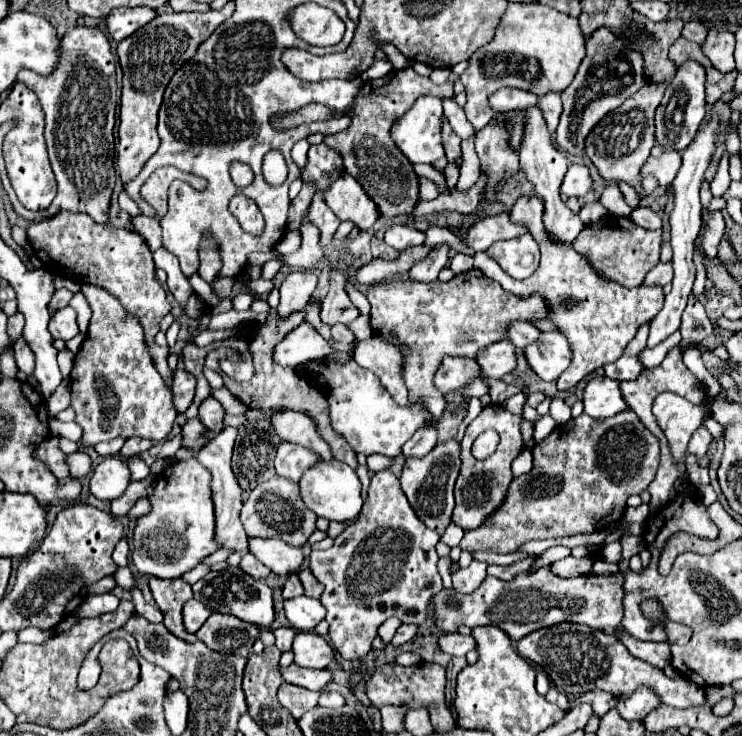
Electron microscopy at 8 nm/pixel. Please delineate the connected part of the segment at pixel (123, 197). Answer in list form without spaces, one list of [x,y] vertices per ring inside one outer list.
[[[124,191],[119,194],[118,203],[121,209],[128,213],[131,217],[141,214],[136,202],[134,202],[134,200],[132,200]]]

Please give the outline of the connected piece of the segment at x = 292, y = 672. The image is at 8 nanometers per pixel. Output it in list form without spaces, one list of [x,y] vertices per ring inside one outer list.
[[[298,664],[280,668],[280,674],[282,674],[284,682],[304,686],[308,690],[322,690],[332,680],[330,670],[310,670],[310,668],[302,668]]]

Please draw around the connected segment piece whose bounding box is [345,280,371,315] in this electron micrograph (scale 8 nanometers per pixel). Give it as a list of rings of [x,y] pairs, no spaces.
[[[348,280],[348,282],[346,282],[345,290],[352,303],[360,310],[361,314],[370,315],[370,303],[366,296],[356,288],[353,281]]]

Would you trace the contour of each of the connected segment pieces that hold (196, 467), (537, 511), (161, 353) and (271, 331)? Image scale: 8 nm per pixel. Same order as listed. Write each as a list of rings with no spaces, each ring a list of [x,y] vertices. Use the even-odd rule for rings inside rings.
[[[196,460],[168,464],[150,496],[152,512],[136,522],[132,560],[142,574],[158,578],[180,578],[206,556],[216,552],[220,544],[214,540],[214,504],[210,488],[210,472]]]
[[[624,410],[604,420],[594,420],[586,414],[572,418],[538,442],[532,448],[532,454],[532,472],[512,480],[502,508],[484,526],[464,534],[460,542],[462,550],[508,554],[516,552],[528,540],[592,534],[620,522],[628,496],[640,494],[654,480],[660,446],[658,438],[640,422],[640,418],[636,418],[632,410]],[[602,434],[614,434],[606,442],[606,468],[600,468]]]
[[[62,210],[60,214],[48,220],[34,222],[28,228],[28,242],[46,270],[78,284],[96,284],[108,290],[122,302],[122,306],[130,314],[140,318],[152,362],[164,382],[170,386],[170,370],[166,364],[168,348],[160,348],[158,344],[154,344],[154,334],[160,330],[160,320],[170,312],[170,304],[166,300],[164,288],[154,276],[156,268],[152,252],[144,238],[134,231],[95,223],[87,214]]]
[[[272,308],[270,310],[270,316],[268,316],[268,322],[260,328],[258,336],[248,344],[248,352],[252,354],[252,360],[254,360],[254,378],[250,382],[234,382],[232,378],[228,378],[220,366],[218,366],[218,360],[220,358],[228,358],[232,356],[234,352],[226,346],[220,346],[216,350],[210,350],[208,356],[206,356],[206,366],[216,370],[218,374],[222,374],[224,378],[224,386],[248,408],[274,408],[274,406],[284,406],[288,410],[304,410],[304,412],[310,412],[310,416],[316,420],[316,426],[318,426],[318,432],[320,436],[330,444],[332,448],[332,454],[336,460],[342,460],[346,462],[350,468],[356,468],[358,462],[356,462],[356,454],[354,450],[348,446],[348,442],[344,442],[344,438],[340,438],[340,434],[336,434],[336,430],[332,430],[332,424],[328,422],[328,402],[324,402],[324,394],[320,394],[320,390],[316,390],[316,386],[312,386],[312,382],[308,382],[308,378],[304,378],[304,366],[278,366],[276,362],[272,362],[272,354],[274,354],[274,346],[276,342],[284,340],[284,334],[292,332],[296,326],[300,326],[304,322],[304,312],[294,312],[290,314],[288,318],[278,318],[276,310]]]

